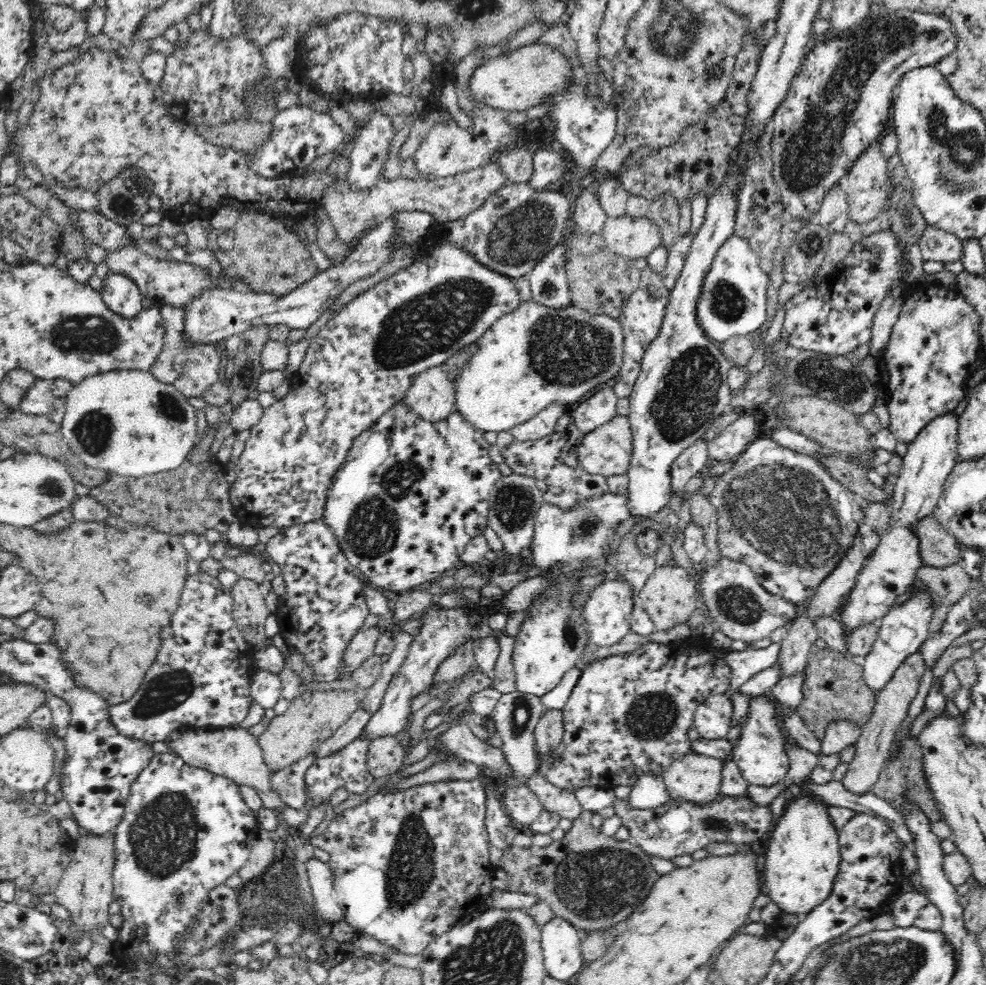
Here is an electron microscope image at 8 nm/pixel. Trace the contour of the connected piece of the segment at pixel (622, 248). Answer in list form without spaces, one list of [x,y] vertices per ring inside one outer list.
[[[610,216],[602,230],[604,246],[625,258],[647,256],[663,245],[659,226],[648,216]]]

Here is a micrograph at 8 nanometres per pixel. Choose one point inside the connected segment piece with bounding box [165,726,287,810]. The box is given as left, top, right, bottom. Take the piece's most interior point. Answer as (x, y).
(233, 752)

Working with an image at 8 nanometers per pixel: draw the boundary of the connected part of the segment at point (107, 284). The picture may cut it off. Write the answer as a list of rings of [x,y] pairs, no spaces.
[[[109,271],[99,292],[112,312],[132,319],[142,310],[143,294],[138,285],[125,274]]]

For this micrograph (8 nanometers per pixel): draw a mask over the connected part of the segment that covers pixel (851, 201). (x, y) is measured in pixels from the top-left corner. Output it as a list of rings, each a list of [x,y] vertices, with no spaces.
[[[877,145],[869,146],[854,161],[843,185],[850,221],[864,224],[883,212],[891,179],[886,164],[887,159]]]

